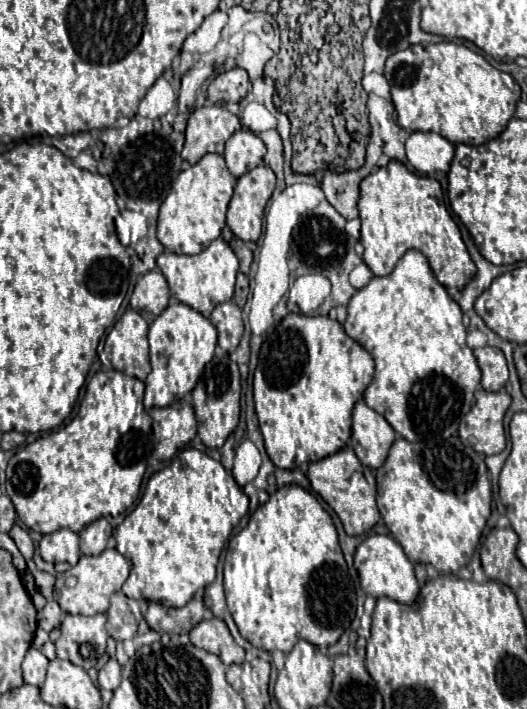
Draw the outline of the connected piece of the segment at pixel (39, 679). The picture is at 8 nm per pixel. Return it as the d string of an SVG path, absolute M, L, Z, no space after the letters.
M30 648L22 662L24 682L32 684L32 686L42 686L44 678L46 678L46 668L48 668L48 658L40 650Z

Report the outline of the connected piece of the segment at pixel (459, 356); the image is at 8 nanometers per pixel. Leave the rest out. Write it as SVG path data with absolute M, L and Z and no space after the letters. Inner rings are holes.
M408 250L396 264L394 272L384 276L384 278L372 278L368 286L364 286L362 290L358 290L350 302L348 302L348 318L344 322L344 332L356 340L366 352L370 352L370 356L374 358L376 362L376 372L374 372L374 378L370 382L370 386L366 388L364 392L364 402L376 410L378 414L382 414L388 424L398 432L402 434L402 438L406 438L408 442L420 442L420 440L428 440L428 438L434 438L434 436L442 436L442 438L450 438L458 432L458 424L462 420L464 414L470 412L472 404L474 404L474 392L476 388L480 386L480 368L478 368L478 362L474 358L474 352L466 346L466 328L462 324L462 312L460 312L460 306L448 296L446 288L442 284L438 284L438 280L434 278L430 266L428 266L428 260L418 252L418 250Z

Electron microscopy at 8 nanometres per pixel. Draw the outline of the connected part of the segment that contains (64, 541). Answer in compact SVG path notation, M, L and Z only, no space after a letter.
M56 530L42 536L40 556L44 558L44 562L68 562L70 566L74 566L80 560L78 534L72 530Z

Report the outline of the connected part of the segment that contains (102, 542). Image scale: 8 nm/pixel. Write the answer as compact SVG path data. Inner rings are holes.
M104 518L86 526L80 532L80 550L82 550L82 554L84 556L100 554L106 548L106 542L108 542L110 534L112 534L112 526Z

